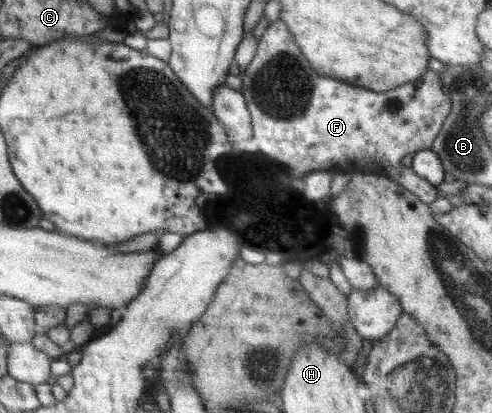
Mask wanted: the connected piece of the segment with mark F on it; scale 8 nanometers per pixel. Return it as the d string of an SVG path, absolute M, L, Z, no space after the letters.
M281 20L270 23L258 40L253 61L242 72L241 93L246 99L251 117L254 139L259 152L295 165L301 173L332 170L352 174L371 171L383 174L407 188L427 206L437 199L437 187L419 177L411 168L401 168L403 157L429 149L441 131L452 108L450 96L443 93L441 76L428 68L417 81L400 85L387 92L374 92L350 83L325 77L313 71L300 47L295 43L289 26Z

